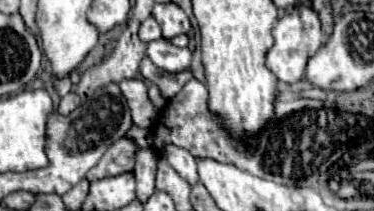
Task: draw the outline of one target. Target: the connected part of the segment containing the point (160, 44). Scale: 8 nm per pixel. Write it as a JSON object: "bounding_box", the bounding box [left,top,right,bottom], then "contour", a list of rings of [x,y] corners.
{"bounding_box":[146,38,192,72],"contour":[[[166,38],[148,42],[146,54],[160,70],[166,70],[166,72],[182,72],[184,68],[190,66],[190,60],[192,60],[192,54],[188,48],[178,48]]]}

